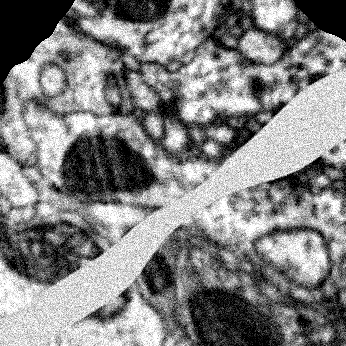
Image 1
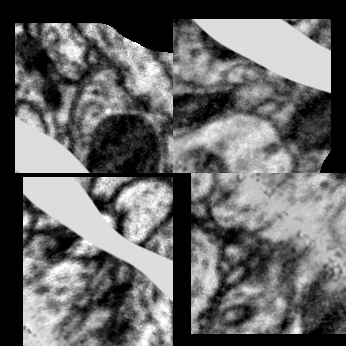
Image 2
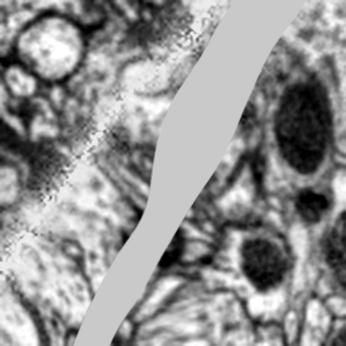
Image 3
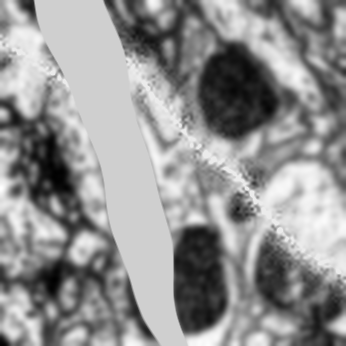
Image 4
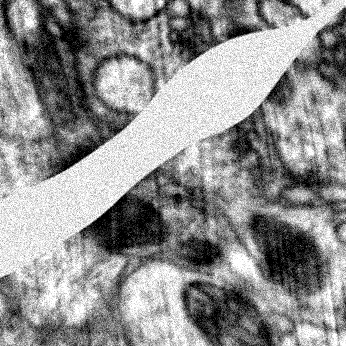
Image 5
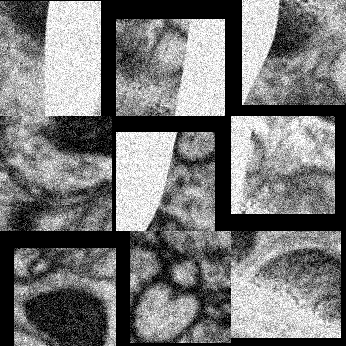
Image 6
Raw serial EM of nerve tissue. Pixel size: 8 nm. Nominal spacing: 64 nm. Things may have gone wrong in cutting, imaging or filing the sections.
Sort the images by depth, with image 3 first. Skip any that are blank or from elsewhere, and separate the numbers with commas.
3, 5, 1, 6, 4, 2

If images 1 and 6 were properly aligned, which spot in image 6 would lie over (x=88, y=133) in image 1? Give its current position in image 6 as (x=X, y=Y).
(x=94, y=297)

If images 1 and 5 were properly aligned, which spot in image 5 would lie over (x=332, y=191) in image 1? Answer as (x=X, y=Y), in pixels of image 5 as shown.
(x=164, y=23)

